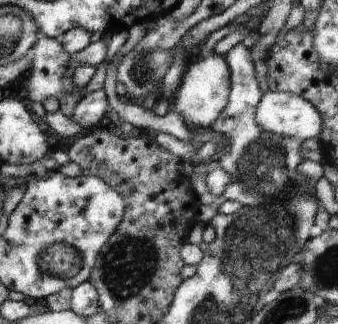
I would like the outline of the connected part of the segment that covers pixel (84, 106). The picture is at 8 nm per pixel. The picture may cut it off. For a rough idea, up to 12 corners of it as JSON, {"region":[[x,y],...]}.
{"region":[[103,89],[85,95],[69,116],[83,130],[102,126],[109,101]]}

